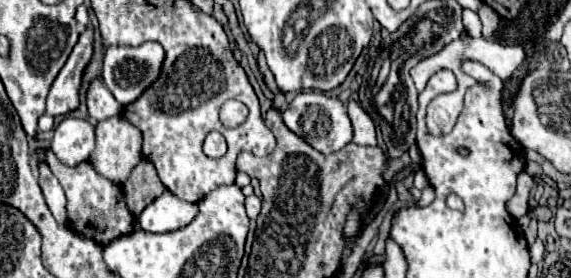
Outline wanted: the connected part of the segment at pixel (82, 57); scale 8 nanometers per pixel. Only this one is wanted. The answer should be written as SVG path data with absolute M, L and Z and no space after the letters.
M87 28L79 42L75 44L71 56L67 58L65 66L57 74L49 96L47 96L47 114L51 116L63 116L79 106L79 84L81 84L81 72L85 64L89 62L93 52L93 28Z

